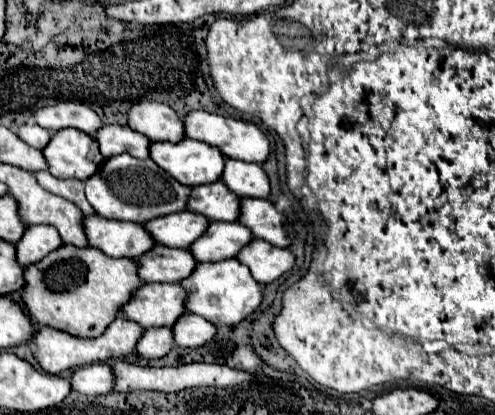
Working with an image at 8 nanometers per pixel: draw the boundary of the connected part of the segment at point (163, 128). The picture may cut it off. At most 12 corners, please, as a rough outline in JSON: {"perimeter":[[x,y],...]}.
{"perimeter":[[161,102],[131,106],[129,126],[151,142],[185,138],[183,118]]}

